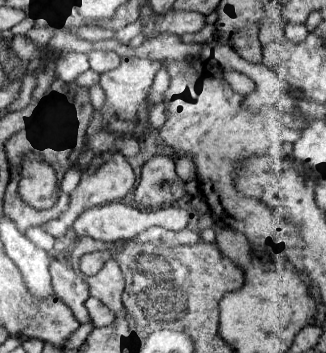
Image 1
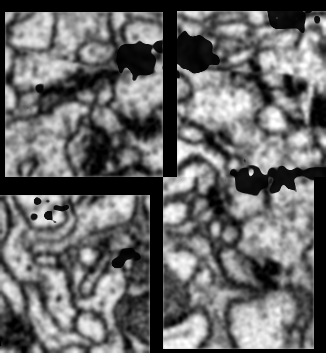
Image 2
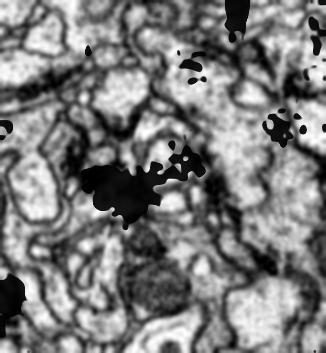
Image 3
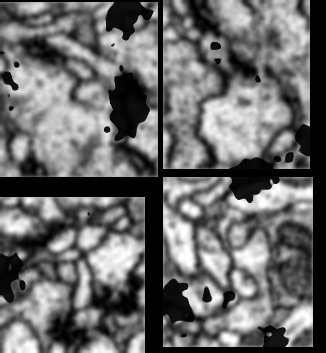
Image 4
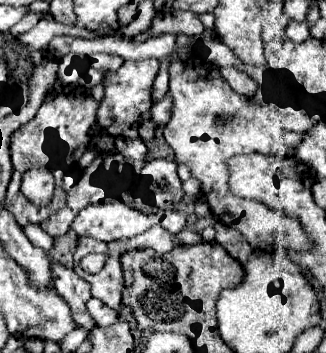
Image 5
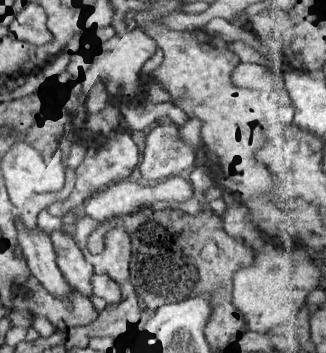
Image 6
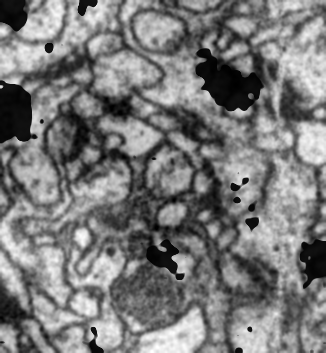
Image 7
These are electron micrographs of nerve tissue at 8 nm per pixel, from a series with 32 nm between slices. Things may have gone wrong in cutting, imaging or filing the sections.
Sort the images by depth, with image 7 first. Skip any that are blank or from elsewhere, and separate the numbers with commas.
7, 2, 3, 6, 4, 1, 5

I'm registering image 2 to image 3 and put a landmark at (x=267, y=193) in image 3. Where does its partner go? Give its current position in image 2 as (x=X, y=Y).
(x=268, y=204)

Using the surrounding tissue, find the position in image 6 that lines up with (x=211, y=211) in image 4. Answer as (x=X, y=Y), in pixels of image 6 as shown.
(x=69, y=220)

